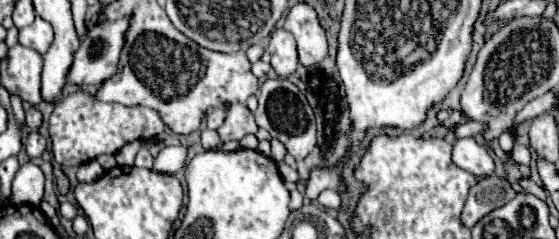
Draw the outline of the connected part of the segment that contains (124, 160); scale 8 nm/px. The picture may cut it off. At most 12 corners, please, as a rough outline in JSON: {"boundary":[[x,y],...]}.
{"boundary":[[147,140],[127,142],[115,160],[119,166],[133,166],[139,148],[149,146]]}

